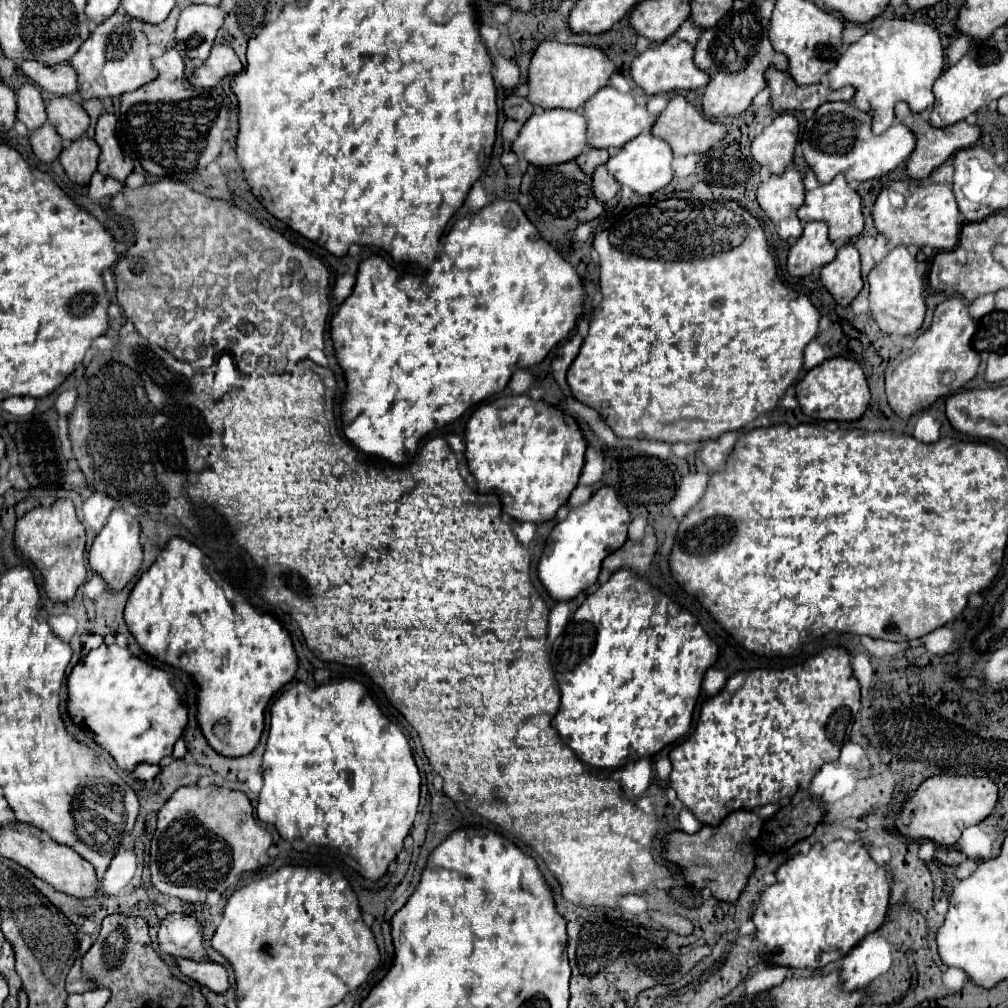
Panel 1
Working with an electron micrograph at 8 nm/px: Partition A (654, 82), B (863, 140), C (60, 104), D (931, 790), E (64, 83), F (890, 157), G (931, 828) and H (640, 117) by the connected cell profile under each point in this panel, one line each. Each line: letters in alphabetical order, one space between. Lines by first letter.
A
B F
C
D G
E
H

